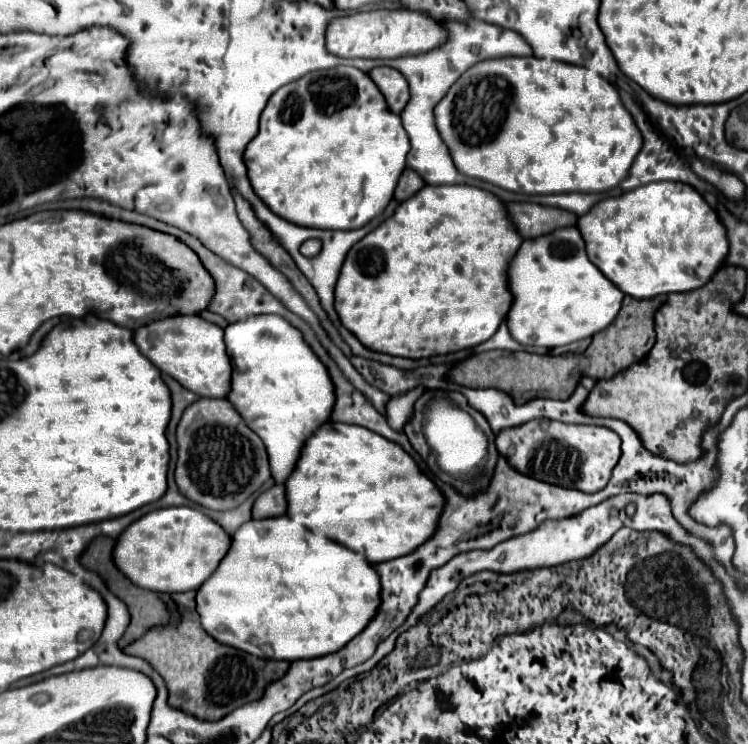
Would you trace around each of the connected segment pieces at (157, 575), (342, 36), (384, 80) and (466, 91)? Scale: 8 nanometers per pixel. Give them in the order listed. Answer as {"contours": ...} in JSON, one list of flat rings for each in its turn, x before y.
{"contours":[[[165,507,133,521,113,547,113,563,137,587,159,593,199,589,229,549,231,537,207,515,191,507]],[[367,11,333,19,327,27,325,39,327,51,337,57,393,59,413,53,425,53,441,45,441,41,445,41,445,31,439,29,439,23,435,19,421,11]],[[375,67,369,71,369,77,381,89,387,99,387,105,393,113,401,113,409,101,409,87,405,77,391,67]],[[497,57,497,59,485,59,475,63,469,71,465,71,447,91,447,95,437,103,435,107,435,125,439,129,441,139,445,141,451,159,455,167,473,179,487,181,491,185,497,185,501,189,513,191,513,193,527,193,527,195,549,195,549,193,571,193,571,191,581,191,581,193,603,193,607,189,617,187,625,175,629,173,629,167,635,159,635,155,641,149,641,133,635,127,631,115,623,107,619,93,615,91,609,81,605,81,601,75,579,67,579,65,569,65,569,63,557,63,557,61,547,61,539,57]]]}

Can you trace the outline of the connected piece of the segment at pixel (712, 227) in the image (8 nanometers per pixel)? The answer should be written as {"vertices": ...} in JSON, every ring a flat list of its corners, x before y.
{"vertices":[[654,182,619,197,607,197,581,215,575,227,583,235,589,261,625,295,635,299,651,299,661,293,685,293,697,289,711,279,727,253,725,227,719,223,717,213,705,203,705,199,687,183]]}

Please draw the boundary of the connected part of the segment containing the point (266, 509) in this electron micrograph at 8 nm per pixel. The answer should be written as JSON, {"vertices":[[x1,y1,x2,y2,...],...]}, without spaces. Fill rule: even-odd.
{"vertices":[[273,485,271,489,263,491,253,503,253,519,283,515,285,511,287,511,285,485]]}

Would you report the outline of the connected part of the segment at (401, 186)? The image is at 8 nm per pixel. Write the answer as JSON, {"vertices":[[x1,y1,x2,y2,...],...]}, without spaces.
{"vertices":[[405,169,397,187,395,187,395,199,397,201,405,201,409,199,413,193,417,193,425,183,417,177,417,173,413,173,411,169]]}

